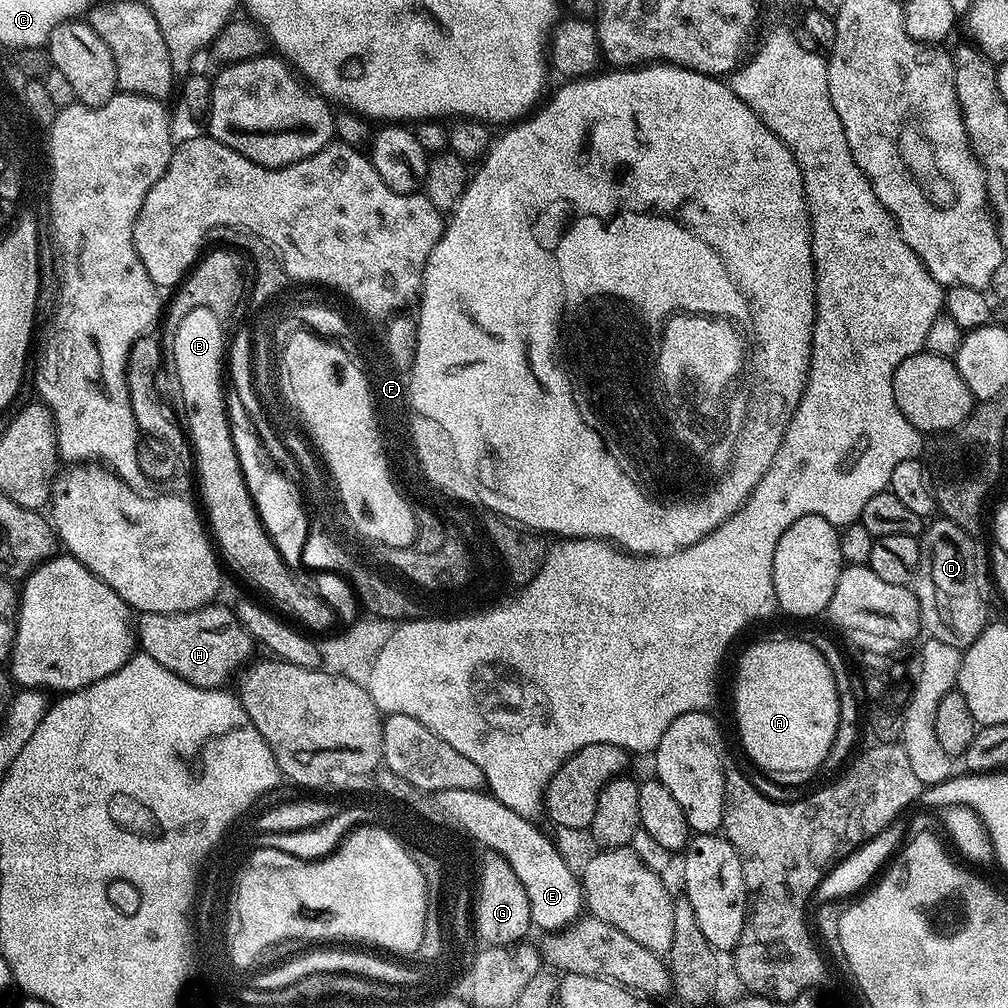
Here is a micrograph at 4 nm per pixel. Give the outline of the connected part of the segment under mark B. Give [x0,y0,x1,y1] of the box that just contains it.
[176,308,332,633]

